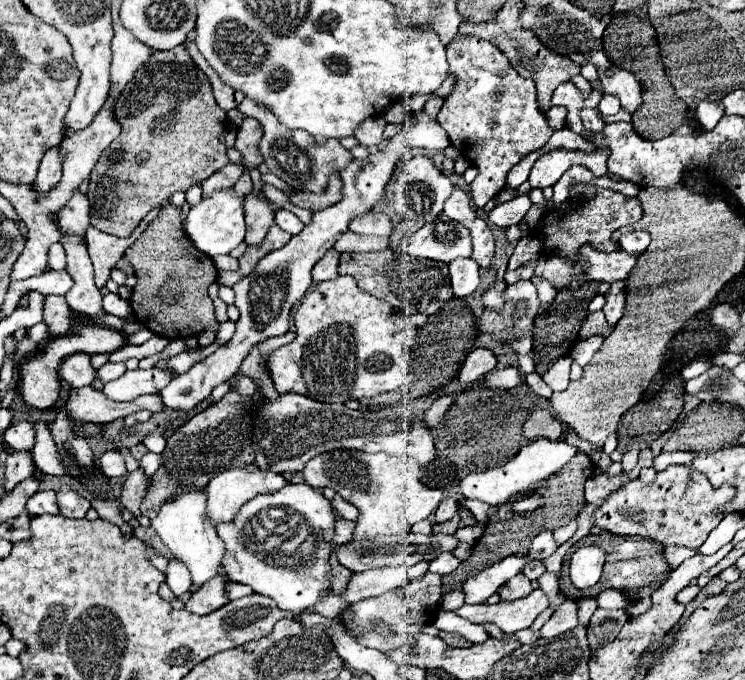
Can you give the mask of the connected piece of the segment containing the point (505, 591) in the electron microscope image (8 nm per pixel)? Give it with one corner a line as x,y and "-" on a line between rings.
517,574
513,576
509,582
505,582
499,590
499,596
503,602
509,602
509,600
517,600
517,598
525,598
533,592
531,588
531,582
529,578
525,578
523,574

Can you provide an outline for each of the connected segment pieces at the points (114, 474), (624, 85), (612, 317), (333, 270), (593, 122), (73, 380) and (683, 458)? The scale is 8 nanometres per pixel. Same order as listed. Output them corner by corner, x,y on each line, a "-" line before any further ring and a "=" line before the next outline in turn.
109,450
99,458
99,468
107,478
123,478
123,476
127,476
125,460
123,460
121,452
115,452
115,450
=
611,64
609,72
599,70
599,80
603,92
617,96
621,100
621,108
625,108
627,112
635,112
637,104
641,104
641,86
635,80
633,72
=
613,282
609,292
605,294
607,298
607,304
603,306
603,312
605,312
605,318
611,326
615,326
621,316
625,314
625,282
=
327,250
325,256
315,264
311,276
313,282
323,282
323,280
333,280
337,276
337,260
339,260
339,252
=
583,108
581,112
579,112
579,116
581,116
581,120
583,120
583,124
585,124
585,128
587,130
603,130
605,128
605,122
599,118
599,114
597,114
597,110
595,108
=
85,354
67,356
59,372
61,372
61,378
75,388
91,386
95,376
97,376
97,370
91,366
91,356
89,356
89,366
87,366
87,356
=
661,452
655,460
653,460
653,468
665,470
671,464
691,464
695,460
697,452

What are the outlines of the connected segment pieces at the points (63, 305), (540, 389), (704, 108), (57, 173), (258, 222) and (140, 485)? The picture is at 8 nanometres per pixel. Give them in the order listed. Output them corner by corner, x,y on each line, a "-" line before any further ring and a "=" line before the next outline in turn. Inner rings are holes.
45,296
43,320
55,334
69,334
74,328
75,314
63,296
=
536,371
532,372
531,374
527,375
525,378
525,382
529,385
532,390
539,396
544,397
546,399
550,398
553,394
553,391
545,382
543,381
542,377
537,374
=
703,100
699,106
697,106
697,120
699,124
705,128
705,130
713,130
715,124
719,122
719,118
725,114
723,110
723,104
717,102
717,100
=
53,148
43,156
41,168
31,186
35,188
35,192
47,194
59,180
61,180
61,158
59,158
59,148
=
249,194
247,202
245,202
245,220
247,220
245,244
253,246
253,244
263,242
271,224
275,222
275,214
265,200
257,198
255,194
=
137,468
135,472
131,472
127,476
127,480
123,484
123,494
125,494
123,498
129,500
129,502
133,502
135,498
143,496
143,492
145,492
145,476
143,476
143,470

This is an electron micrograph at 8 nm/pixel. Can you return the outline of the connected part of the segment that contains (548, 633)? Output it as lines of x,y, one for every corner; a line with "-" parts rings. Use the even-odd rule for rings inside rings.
565,598
563,604
551,616
551,620
541,628
541,634
543,634
543,638
555,638
555,636
561,636
563,632
573,630
577,624
579,624
577,604
569,598

